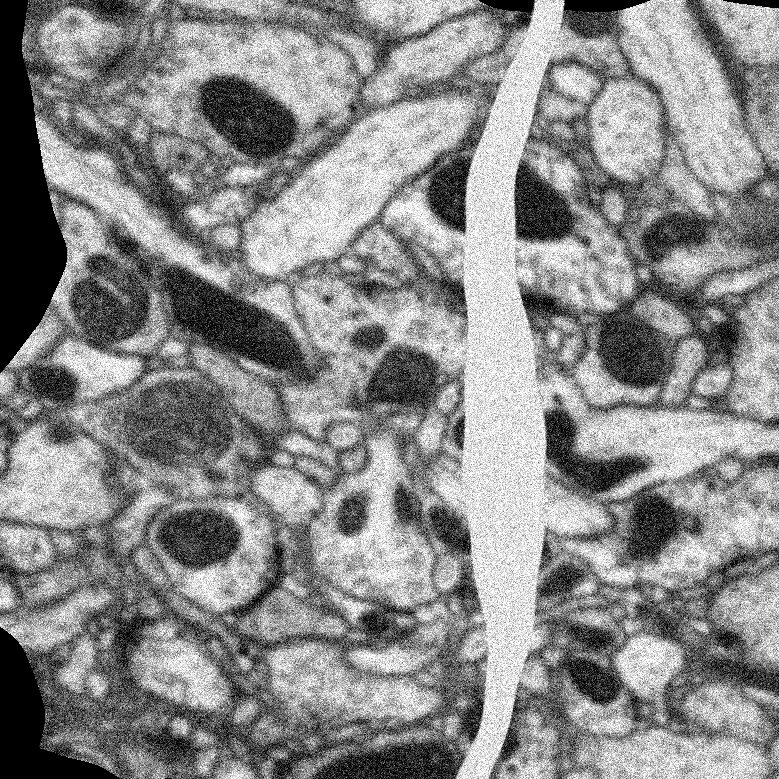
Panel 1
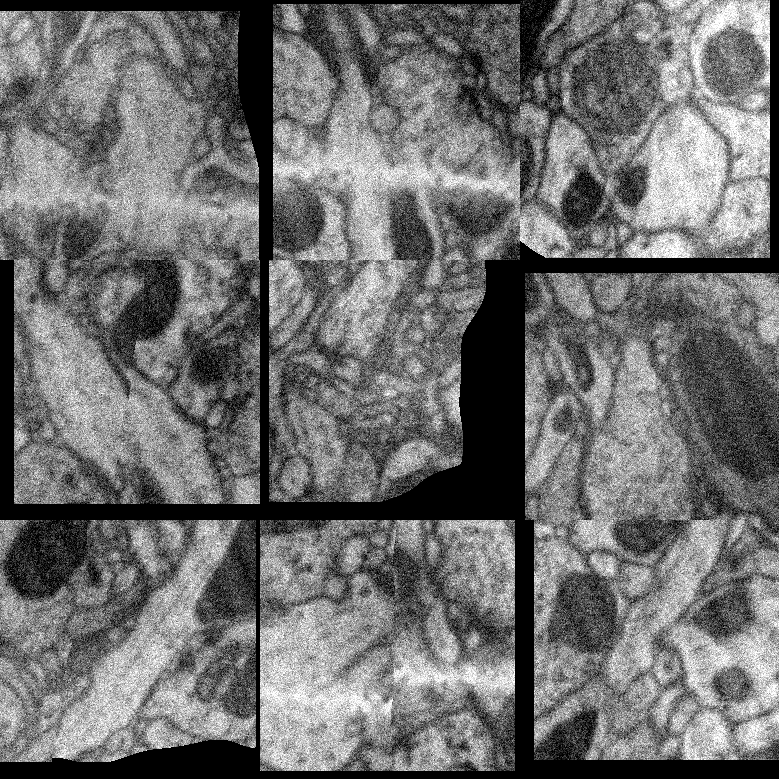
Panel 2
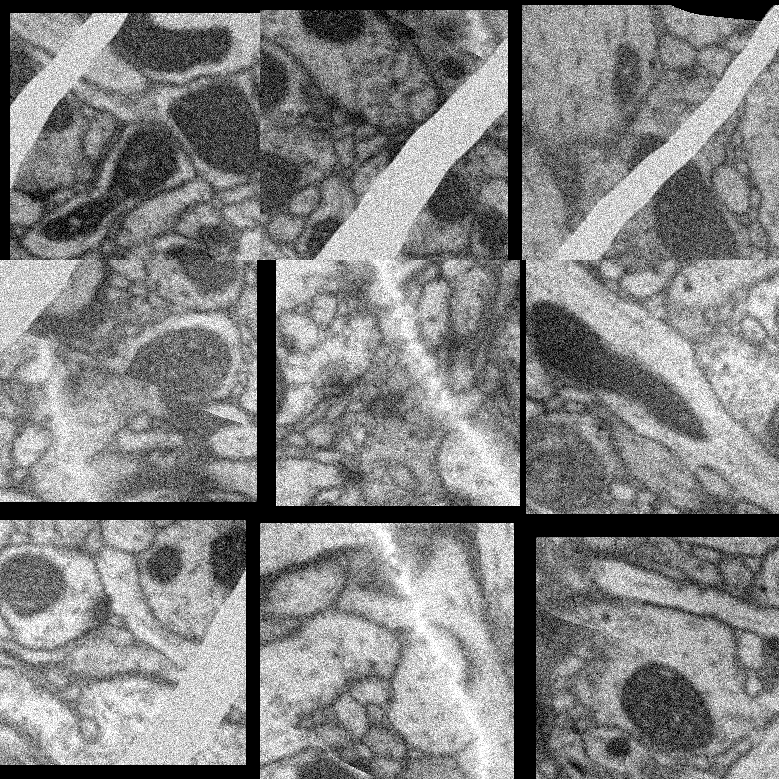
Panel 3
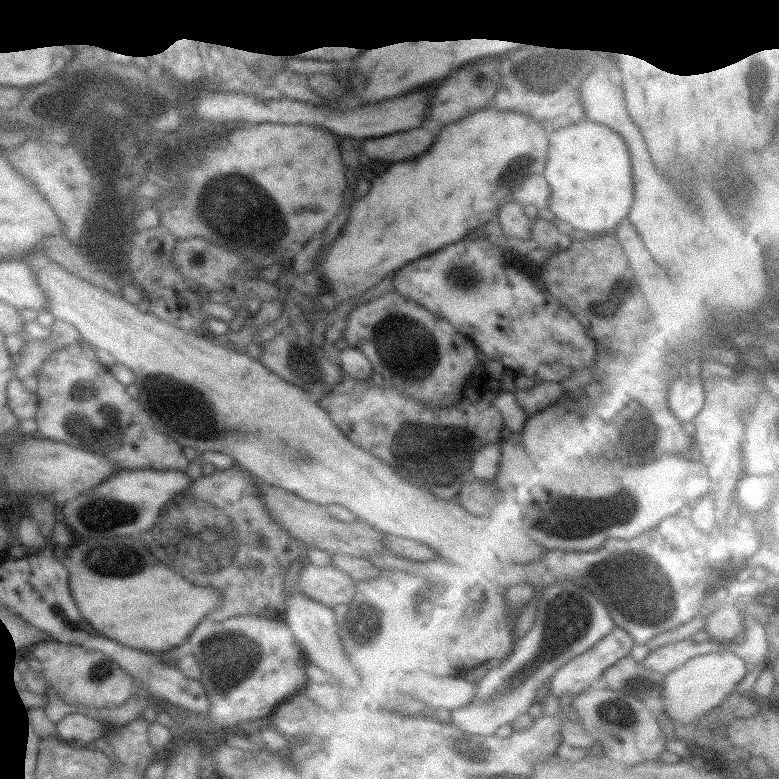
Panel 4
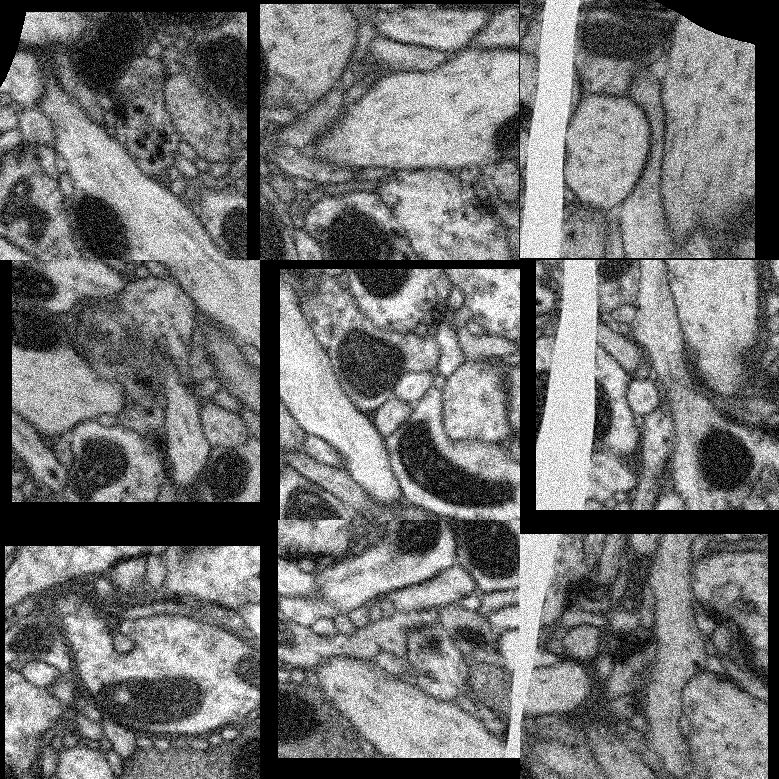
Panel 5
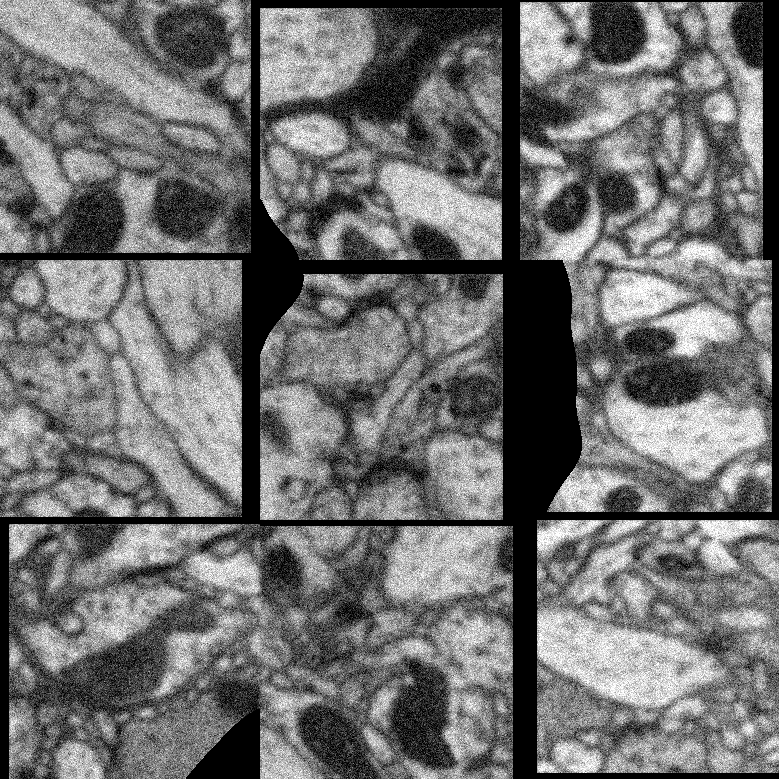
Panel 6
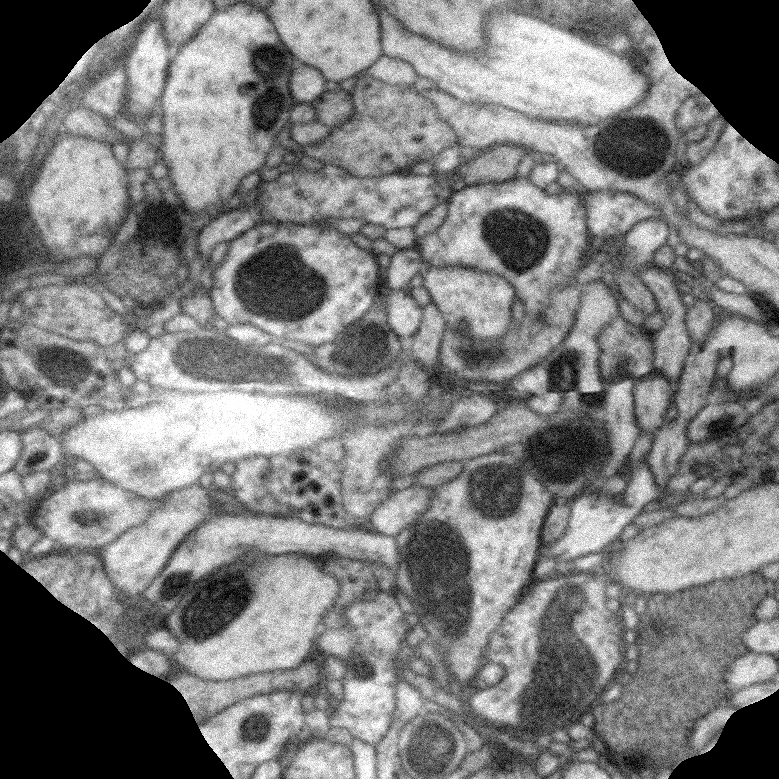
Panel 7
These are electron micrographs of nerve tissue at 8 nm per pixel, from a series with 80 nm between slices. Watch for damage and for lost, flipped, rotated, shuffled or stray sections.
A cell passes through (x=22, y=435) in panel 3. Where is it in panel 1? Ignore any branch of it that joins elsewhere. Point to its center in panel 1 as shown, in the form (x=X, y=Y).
(x=711, y=383)

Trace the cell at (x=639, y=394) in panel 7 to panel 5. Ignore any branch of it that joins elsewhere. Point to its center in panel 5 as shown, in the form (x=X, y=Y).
(x=454, y=583)

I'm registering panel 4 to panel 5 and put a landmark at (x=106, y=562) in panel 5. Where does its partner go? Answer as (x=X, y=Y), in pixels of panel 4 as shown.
(x=263, y=709)

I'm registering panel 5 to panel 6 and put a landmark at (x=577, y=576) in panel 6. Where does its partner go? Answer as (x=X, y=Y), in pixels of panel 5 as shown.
(x=383, y=627)

